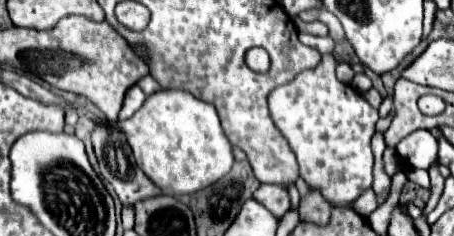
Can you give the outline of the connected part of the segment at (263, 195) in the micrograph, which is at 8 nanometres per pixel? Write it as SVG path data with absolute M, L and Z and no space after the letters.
M261 184L259 190L253 194L253 198L261 202L267 210L271 210L271 214L277 214L277 218L281 218L291 206L287 190L273 184Z

